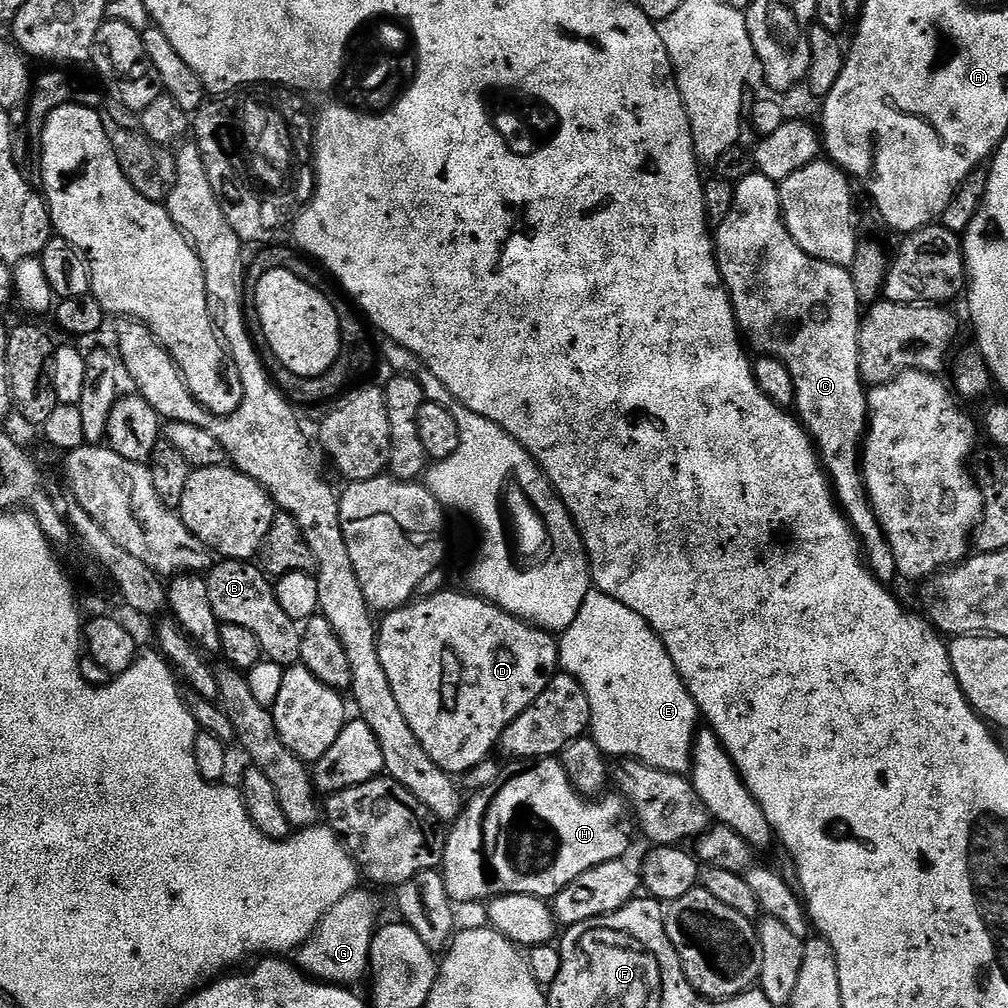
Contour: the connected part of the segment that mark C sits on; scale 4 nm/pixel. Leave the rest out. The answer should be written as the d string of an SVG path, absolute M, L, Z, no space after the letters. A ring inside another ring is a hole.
M737 191L730 214L726 214L714 232L716 265L724 280L724 289L732 300L736 326L746 337L747 347L760 356L773 356L787 364L796 391L795 415L819 451L834 499L859 536L872 575L881 582L889 582L898 576L894 554L868 503L862 479L862 445L868 431L868 392L860 379L858 338L862 305L858 290L854 290L854 278L848 268L816 260L803 252L802 246L788 233L779 207L773 204L773 197L771 200L764 192Z

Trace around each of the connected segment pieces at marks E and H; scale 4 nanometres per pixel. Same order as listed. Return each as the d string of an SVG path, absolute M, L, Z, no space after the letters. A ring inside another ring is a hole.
M590 590L576 617L559 637L558 647L563 675L574 677L582 690L586 690L586 698L590 698L590 735L605 756L637 760L647 768L663 772L689 771L696 720L698 724L696 703L678 674L668 647L641 616L622 606L622 602Z
M549 758L547 760L533 760L521 772L516 772L512 777L501 779L497 784L491 784L482 789L481 792L475 793L471 797L472 801L465 803L460 809L459 818L451 825L452 833L447 833L444 840L444 863L442 865L442 875L444 885L448 891L448 896L457 905L472 904L475 900L491 901L497 896L539 896L541 898L554 898L578 874L586 874L586 870L594 870L594 866L602 866L602 862L611 860L624 860L627 857L628 847L632 844L632 828L634 832L634 817L629 809L628 801L619 794L601 795L599 798L589 798L580 795L576 788L566 778L566 770L562 770L559 759Z

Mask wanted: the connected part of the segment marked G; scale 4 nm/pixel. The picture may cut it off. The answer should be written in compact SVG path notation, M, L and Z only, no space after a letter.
M353 890L346 894L346 898L342 898L335 904L322 919L313 932L312 937L301 944L294 956L295 967L299 968L305 976L321 983L335 984L337 986L356 986L370 968L372 958L372 940L378 931L378 923L376 919L380 916L380 908L376 905L376 900L368 892L360 892L361 890Z

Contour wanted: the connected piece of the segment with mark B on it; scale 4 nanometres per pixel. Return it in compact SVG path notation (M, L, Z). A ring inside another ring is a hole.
M221 559L207 569L206 579L210 607L214 609L216 619L221 624L242 626L250 630L250 634L258 638L261 653L267 659L283 666L284 669L287 670L300 664L301 625L295 620L286 618L282 606L278 606L273 581L269 579L259 563Z

